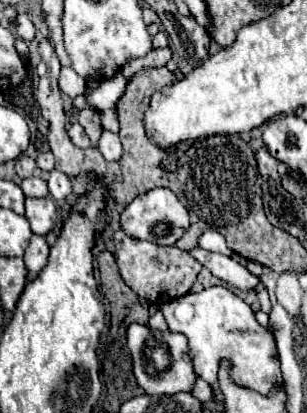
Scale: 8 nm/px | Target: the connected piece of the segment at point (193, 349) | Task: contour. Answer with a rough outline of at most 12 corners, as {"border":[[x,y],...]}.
{"border":[[229,289],[163,303],[213,389],[233,381],[267,395],[281,383],[273,335]]}

